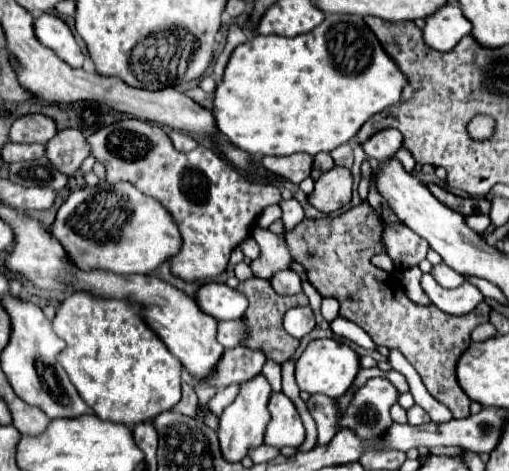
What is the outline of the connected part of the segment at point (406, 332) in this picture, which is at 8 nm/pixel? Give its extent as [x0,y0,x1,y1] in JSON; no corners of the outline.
[284,202,490,418]

